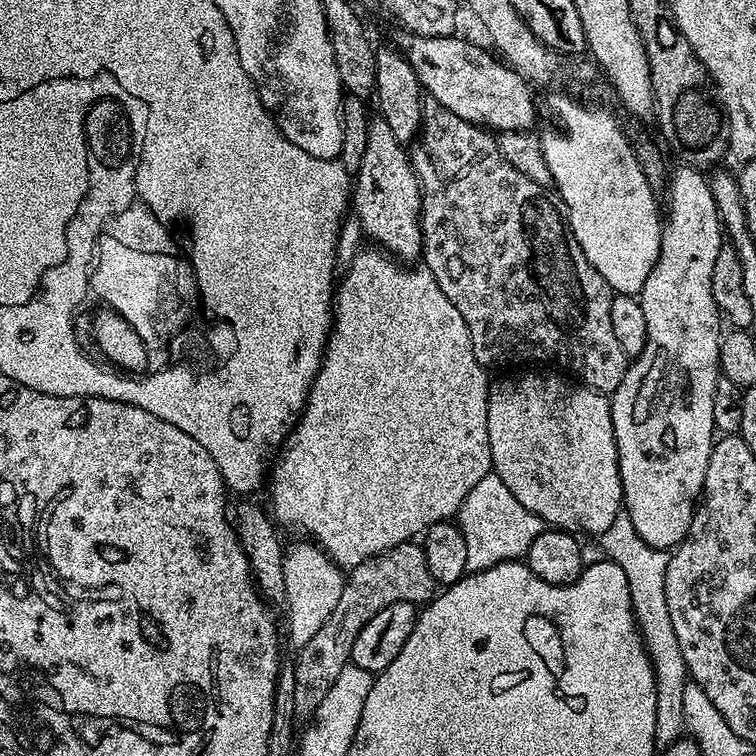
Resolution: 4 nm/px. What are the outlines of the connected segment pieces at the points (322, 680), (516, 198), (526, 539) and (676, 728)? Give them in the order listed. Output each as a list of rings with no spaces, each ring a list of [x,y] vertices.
[[[416,542],[394,546],[382,554],[371,556],[369,560],[364,560],[358,567],[351,569],[347,573],[342,595],[338,597],[338,606],[334,606],[333,612],[329,616],[325,616],[322,626],[318,629],[318,634],[314,634],[314,638],[310,638],[306,643],[299,645],[300,657],[295,657],[294,660],[296,667],[294,706],[296,707],[297,717],[311,717],[315,713],[323,696],[327,694],[328,688],[334,684],[343,668],[350,663],[354,650],[354,638],[358,638],[362,626],[366,626],[366,622],[370,622],[370,618],[374,618],[374,614],[378,614],[378,610],[390,606],[390,602],[410,602],[417,606],[423,606],[433,599],[437,588],[436,580],[430,574],[430,568],[426,566],[426,554],[423,547]]]
[[[431,98],[425,99],[424,123],[420,126],[418,142],[411,145],[410,159],[412,168],[420,180],[420,229],[424,239],[422,264],[430,270],[430,274],[434,274],[438,286],[442,286],[442,294],[446,294],[446,298],[454,302],[458,314],[462,314],[468,327],[470,342],[474,346],[474,358],[478,358],[480,364],[491,366],[503,354],[504,348],[516,348],[520,344],[521,350],[530,359],[557,360],[558,363],[565,364],[577,376],[573,377],[587,387],[605,394],[615,392],[616,387],[622,382],[630,358],[622,350],[622,346],[618,346],[618,338],[614,338],[614,329],[610,326],[610,302],[614,293],[602,278],[602,274],[598,274],[598,270],[590,266],[586,254],[582,254],[582,246],[578,246],[578,242],[572,237],[566,223],[566,213],[559,199],[548,188],[538,186],[538,182],[530,182],[526,174],[518,174],[518,170],[514,170],[514,166],[510,166],[510,162],[502,158],[496,145],[496,136],[491,131],[458,118],[458,114],[446,110],[446,106]]]
[[[489,474],[466,494],[458,513],[458,523],[462,530],[462,538],[466,538],[466,566],[468,572],[481,572],[495,564],[501,564],[507,560],[520,560],[527,557],[530,550],[530,542],[538,538],[546,525],[538,518],[494,474]]]
[[[626,514],[617,516],[616,520],[599,533],[598,540],[604,547],[603,555],[613,560],[628,579],[628,589],[632,599],[632,610],[636,613],[636,623],[640,635],[644,637],[644,647],[654,670],[656,683],[656,705],[654,706],[654,738],[657,745],[675,744],[685,731],[682,714],[682,690],[690,682],[688,667],[678,647],[678,638],[674,634],[674,625],[670,623],[670,609],[666,607],[666,566],[669,553],[662,548],[652,548],[642,538]]]

